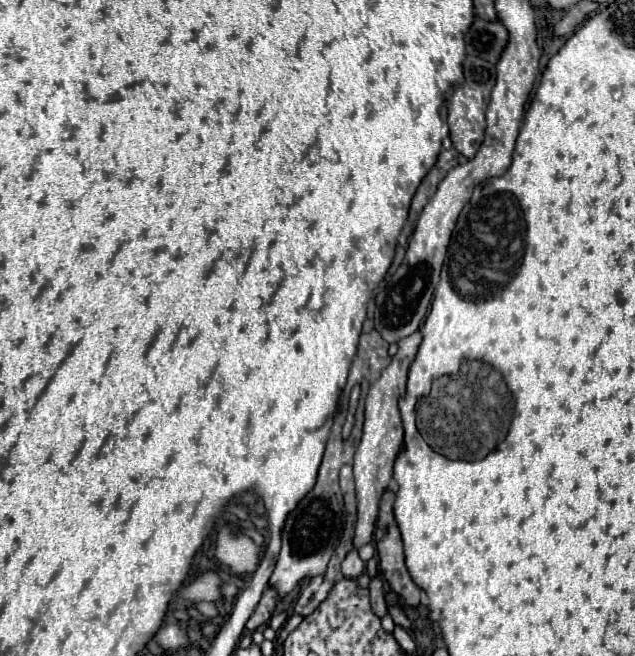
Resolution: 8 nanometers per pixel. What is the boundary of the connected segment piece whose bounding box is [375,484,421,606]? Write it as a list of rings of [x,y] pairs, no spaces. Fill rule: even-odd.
[[[395,484],[389,486],[381,498],[379,518],[375,528],[375,546],[379,552],[379,570],[381,576],[387,580],[391,590],[403,598],[405,604],[417,606],[421,590],[411,580],[405,568],[403,556],[403,542],[399,534],[399,526],[393,516],[393,502],[395,502]]]

